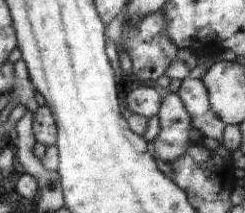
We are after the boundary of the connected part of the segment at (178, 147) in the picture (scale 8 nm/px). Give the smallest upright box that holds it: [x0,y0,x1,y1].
[153,87,194,163]

